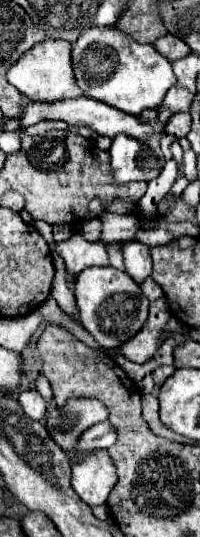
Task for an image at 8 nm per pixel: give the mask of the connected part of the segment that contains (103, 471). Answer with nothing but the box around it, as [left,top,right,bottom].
[69,450,117,506]

